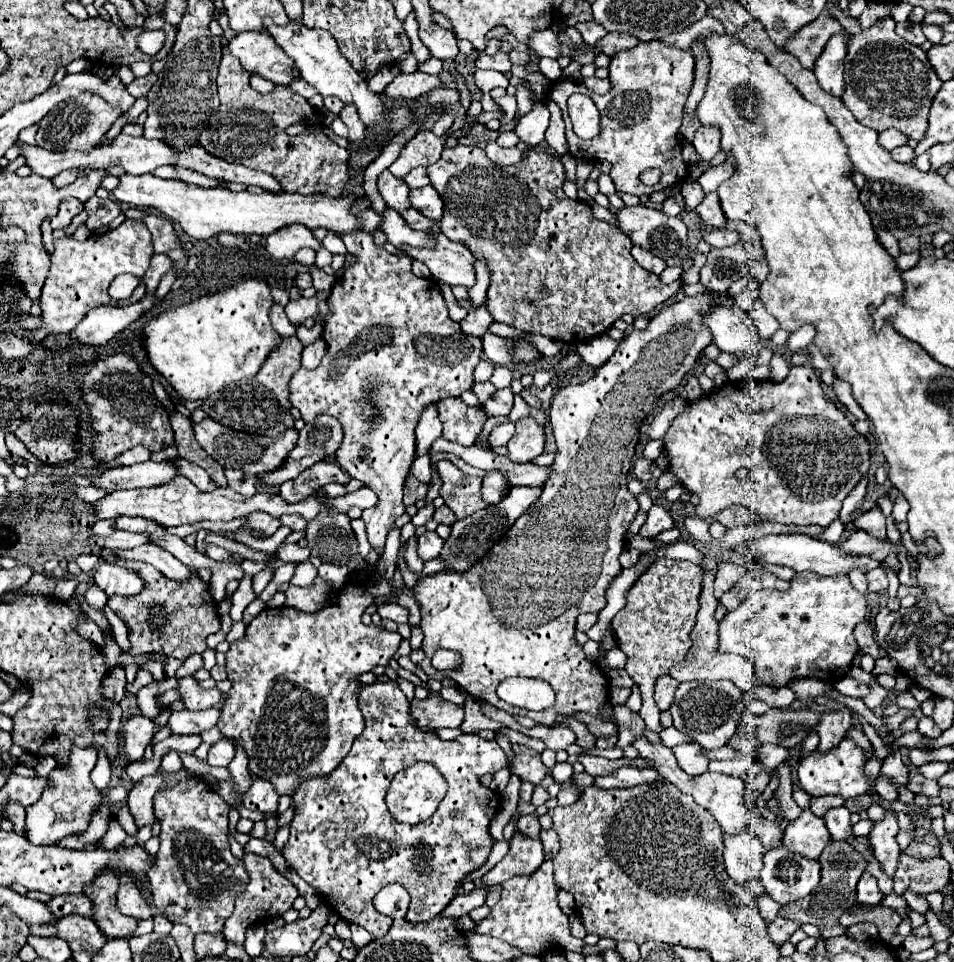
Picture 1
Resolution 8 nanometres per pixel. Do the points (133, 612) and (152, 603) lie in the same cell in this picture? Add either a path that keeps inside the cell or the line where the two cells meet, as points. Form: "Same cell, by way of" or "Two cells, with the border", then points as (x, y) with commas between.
Same cell, by way of (140, 599)

